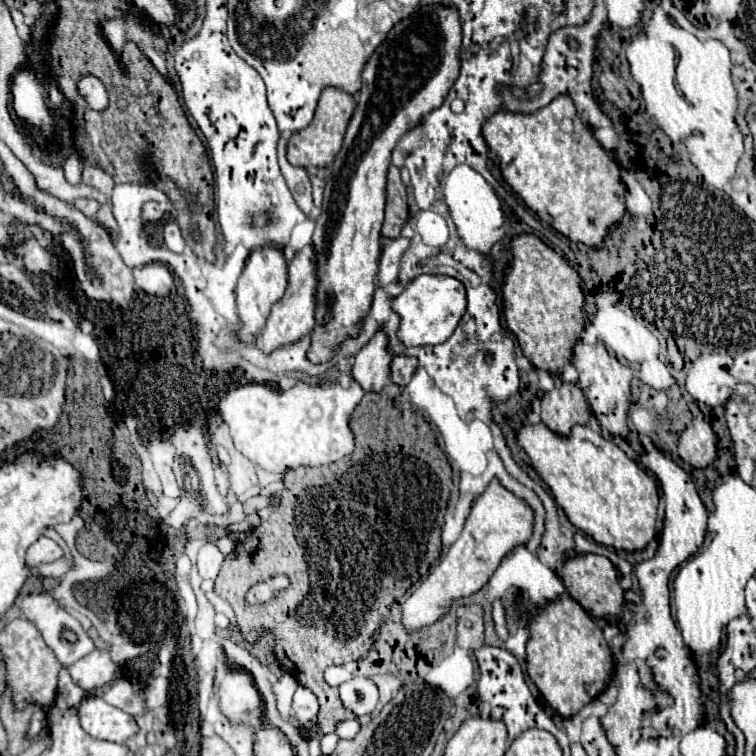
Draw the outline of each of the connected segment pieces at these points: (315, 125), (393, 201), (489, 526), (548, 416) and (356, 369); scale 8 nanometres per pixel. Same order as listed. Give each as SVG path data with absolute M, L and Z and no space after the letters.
M325 87L319 97L319 105L315 109L315 119L303 131L297 131L295 135L291 135L287 143L289 163L304 168L311 166L322 168L332 163L342 148L345 131L347 131L353 111L355 111L353 95L339 91L335 87Z
M395 165L387 171L387 203L385 203L385 223L381 235L387 239L399 237L401 227L409 219L409 203L407 203L407 187L399 177L399 169Z
M497 479L485 489L485 493L475 501L471 513L467 515L465 527L459 539L451 545L451 549L441 557L439 565L429 573L427 581L423 581L411 597L403 603L401 623L407 633L417 633L419 629L437 623L449 613L451 601L469 597L477 593L499 567L501 559L517 545L525 545L531 537L533 527L533 511L527 503L507 491Z
M557 381L551 391L541 395L541 419L559 435L569 435L573 425L589 423L587 407L589 403L575 383Z
M377 331L375 337L363 347L355 361L353 361L353 379L363 387L363 391L381 393L385 385L389 385L389 373L391 373L391 355L387 349L387 337L385 333Z

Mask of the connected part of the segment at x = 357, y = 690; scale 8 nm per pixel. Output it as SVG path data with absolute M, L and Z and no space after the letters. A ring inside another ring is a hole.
M353 677L339 685L339 697L343 705L357 717L369 715L379 699L377 685L367 677Z

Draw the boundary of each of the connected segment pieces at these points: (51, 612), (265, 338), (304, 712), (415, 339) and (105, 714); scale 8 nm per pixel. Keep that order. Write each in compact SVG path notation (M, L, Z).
M47 593L25 597L25 601L23 601L21 607L23 607L25 617L39 627L39 631L41 631L47 647L51 647L51 651L55 653L57 661L63 667L69 667L71 663L79 661L81 657L85 657L85 655L89 655L93 651L93 641L89 639L89 635L85 633L85 629L81 627L81 623L77 619L73 619L71 615L65 615L65 611L59 609L59 603L53 597L49 597Z
M307 245L301 253L295 255L295 259L289 265L289 279L287 279L287 291L283 293L283 299L279 299L279 303L275 303L275 307L271 307L267 325L261 333L261 337L257 339L259 349L269 355L275 349L283 347L283 345L291 345L297 343L299 339L307 337L315 325L315 285L317 285L317 275L315 275L315 263L313 263L313 247Z
M297 687L297 693L293 697L293 709L295 715L299 719L299 723L309 729L317 723L317 711L319 711L319 703L317 697L307 689L307 687Z
M419 275L403 289L399 297L393 299L395 313L401 319L397 331L399 343L405 347L443 343L455 331L461 315L465 313L465 303L465 289L457 279L443 275Z
M87 697L79 707L79 723L93 737L113 743L123 743L139 731L135 719L105 703L101 697Z

